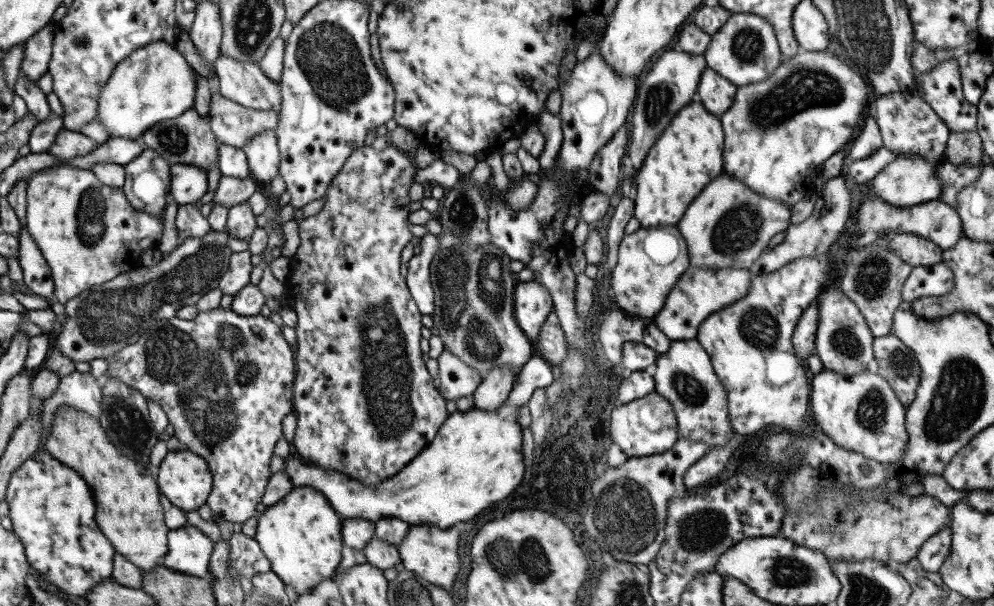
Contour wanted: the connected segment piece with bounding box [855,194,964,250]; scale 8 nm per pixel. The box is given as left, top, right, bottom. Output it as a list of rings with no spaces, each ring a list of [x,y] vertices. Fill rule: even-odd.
[[[872,194],[866,195],[862,199],[863,202],[857,212],[858,219],[855,227],[867,236],[883,230],[899,229],[901,232],[926,238],[929,242],[935,243],[941,250],[947,250],[955,246],[955,243],[964,236],[962,224],[955,209],[941,202],[938,198],[913,206],[904,206],[903,208],[885,204],[880,201],[880,198]]]

